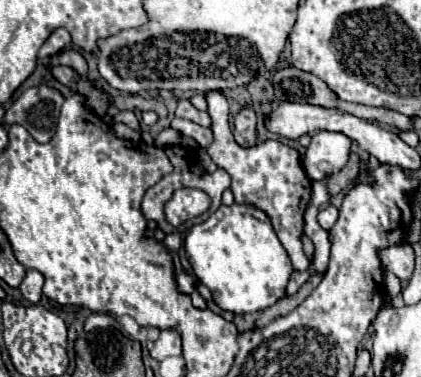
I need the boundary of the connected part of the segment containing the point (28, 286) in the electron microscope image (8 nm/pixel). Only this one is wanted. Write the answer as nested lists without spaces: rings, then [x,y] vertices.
[[[27,270],[25,278],[23,278],[21,286],[19,286],[21,294],[23,294],[29,302],[37,304],[39,298],[41,298],[41,288],[43,288],[43,274],[37,272],[37,270]]]

